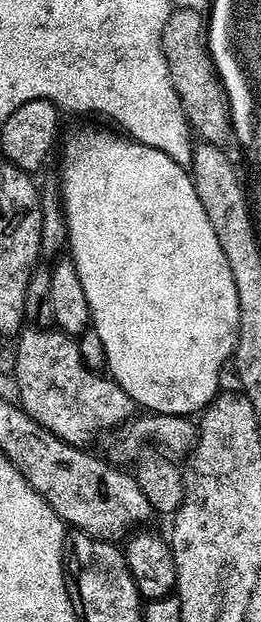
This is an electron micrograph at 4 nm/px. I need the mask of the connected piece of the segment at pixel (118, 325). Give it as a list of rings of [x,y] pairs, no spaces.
[[[81,129],[73,137],[73,150],[70,151],[69,162],[65,165],[65,173],[73,177],[73,181],[62,180],[59,185],[68,233],[67,253],[75,271],[79,271],[79,283],[83,283],[83,295],[87,295],[87,303],[91,307],[91,325],[96,329],[99,339],[103,339],[105,364],[117,385],[123,387],[123,391],[127,391],[130,399],[142,410],[197,415],[217,396],[221,368],[224,365],[226,368],[237,343],[239,295],[235,291],[235,279],[231,279],[231,267],[227,267],[227,255],[223,255],[219,239],[215,239],[211,219],[207,219],[207,211],[203,211],[203,203],[199,203],[199,195],[195,195],[192,176],[170,157],[163,155],[163,151],[155,151],[155,147],[140,145],[138,141],[121,137],[116,137],[113,133],[92,133],[89,129]]]

